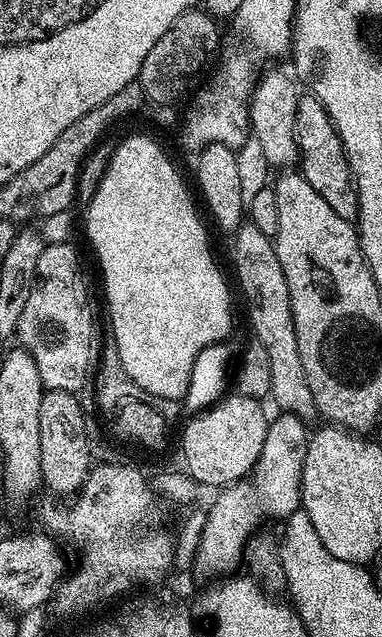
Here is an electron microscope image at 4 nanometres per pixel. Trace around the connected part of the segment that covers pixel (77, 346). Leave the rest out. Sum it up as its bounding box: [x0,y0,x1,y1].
[17,242,97,392]

